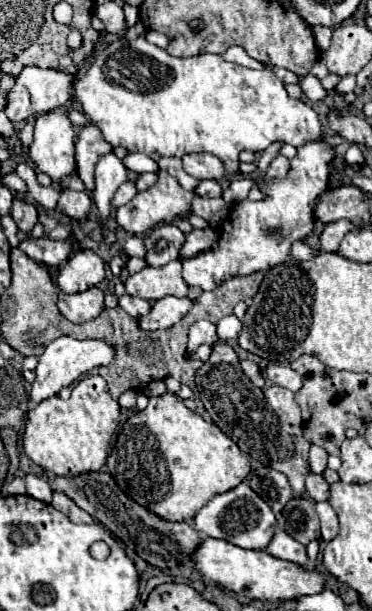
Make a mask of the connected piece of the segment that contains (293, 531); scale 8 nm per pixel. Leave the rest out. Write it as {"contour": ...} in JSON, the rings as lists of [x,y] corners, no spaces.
{"contour":[[[300,497],[288,501],[280,511],[280,529],[290,537],[308,545],[314,539],[320,539],[320,521],[316,513],[316,503],[310,497]]]}

